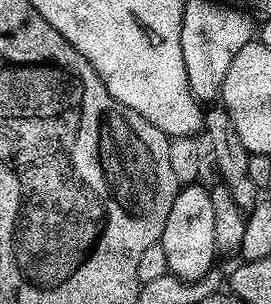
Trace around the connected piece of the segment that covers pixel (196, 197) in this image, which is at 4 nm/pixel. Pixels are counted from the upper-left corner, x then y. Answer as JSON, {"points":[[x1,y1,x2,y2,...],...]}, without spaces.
{"points":[[184,185,170,205,166,229,162,229,160,244,166,253,168,270,185,283,197,283,213,270,212,262,218,258,214,245,214,205,209,188,201,185]]}

